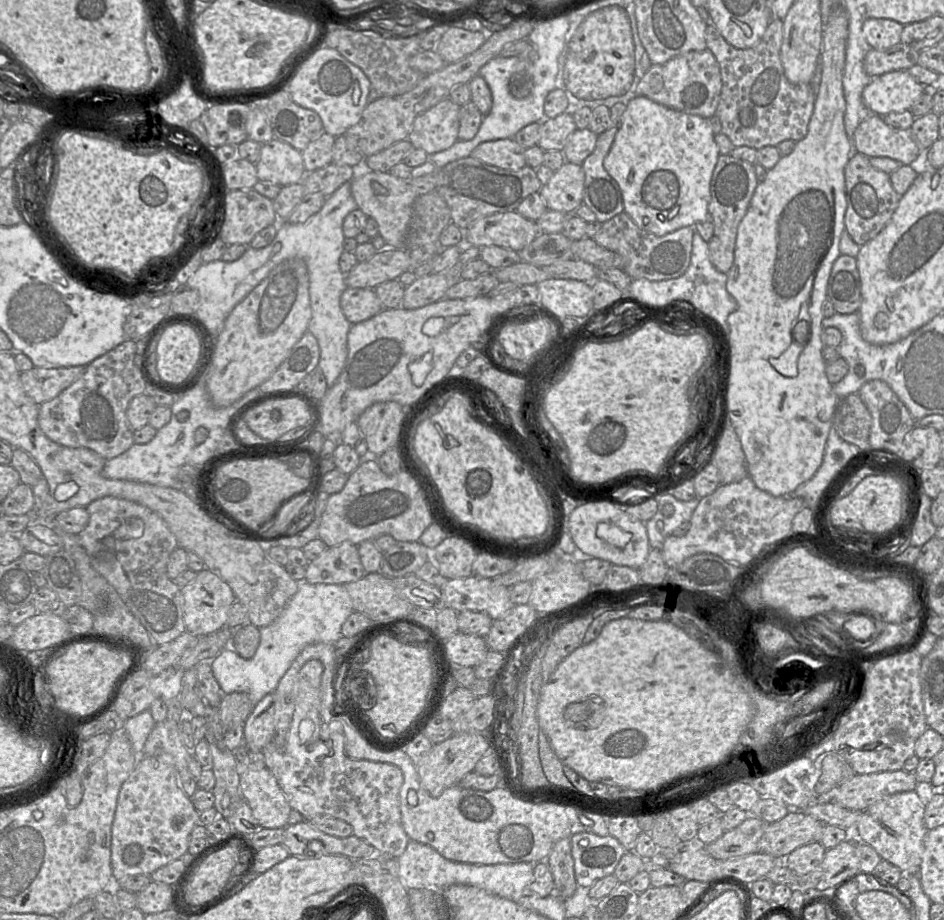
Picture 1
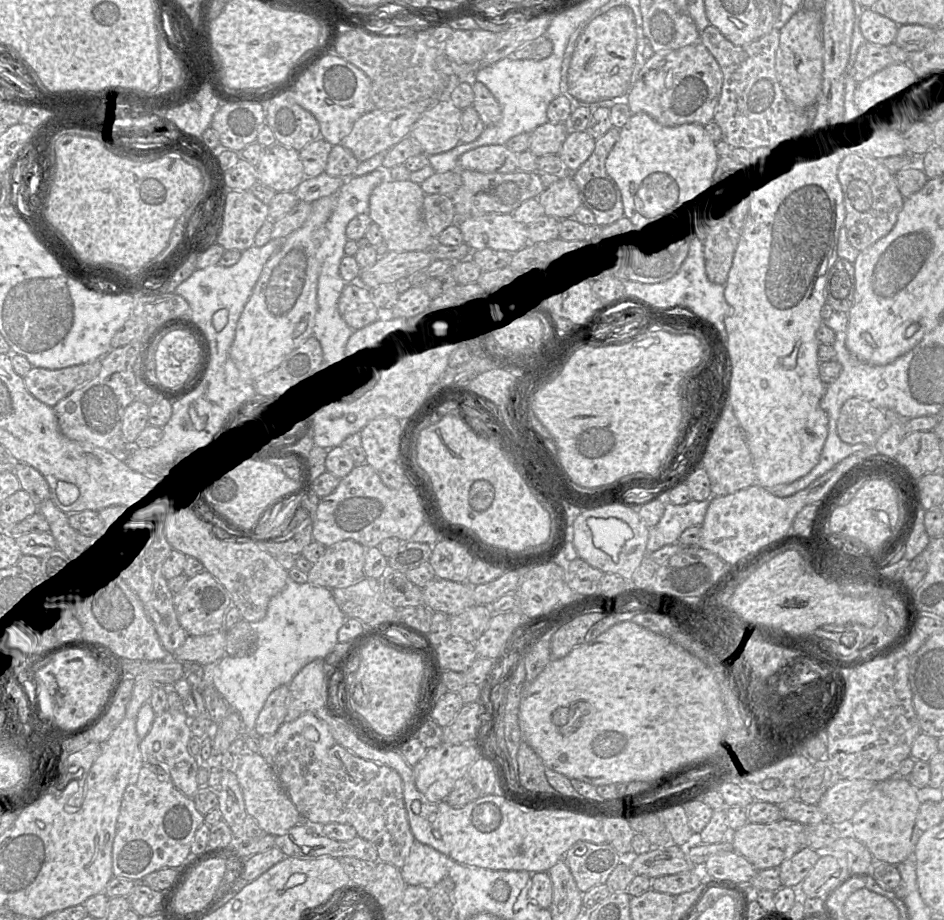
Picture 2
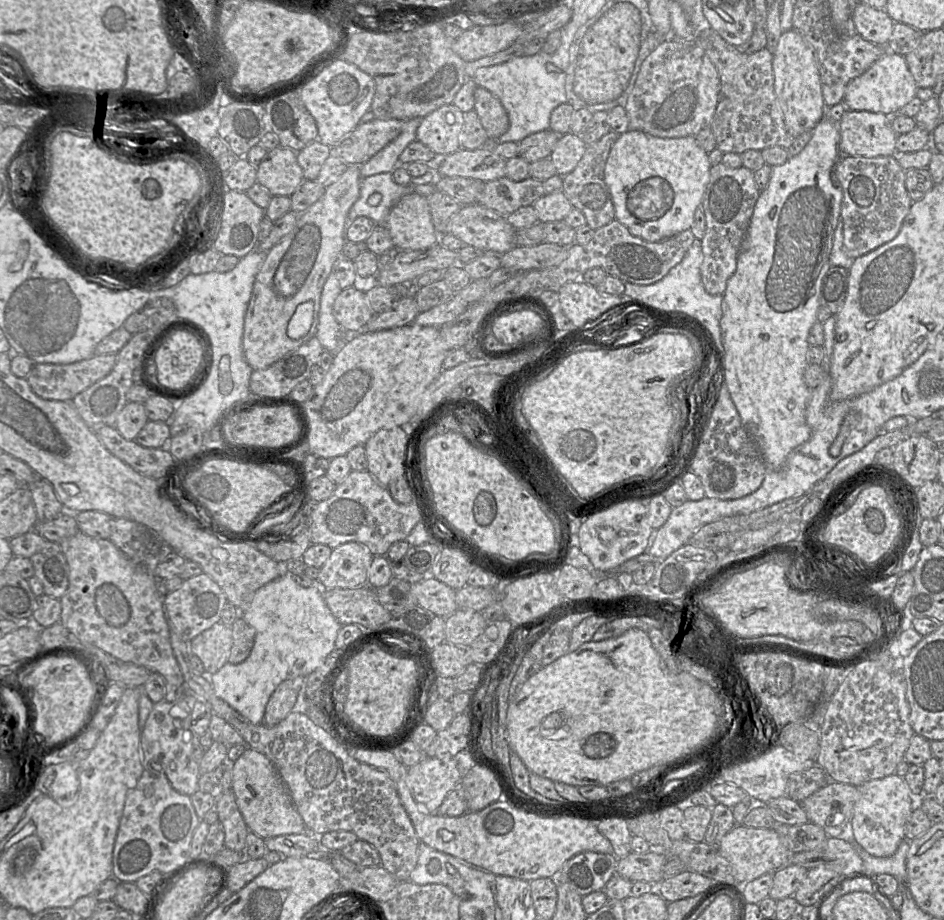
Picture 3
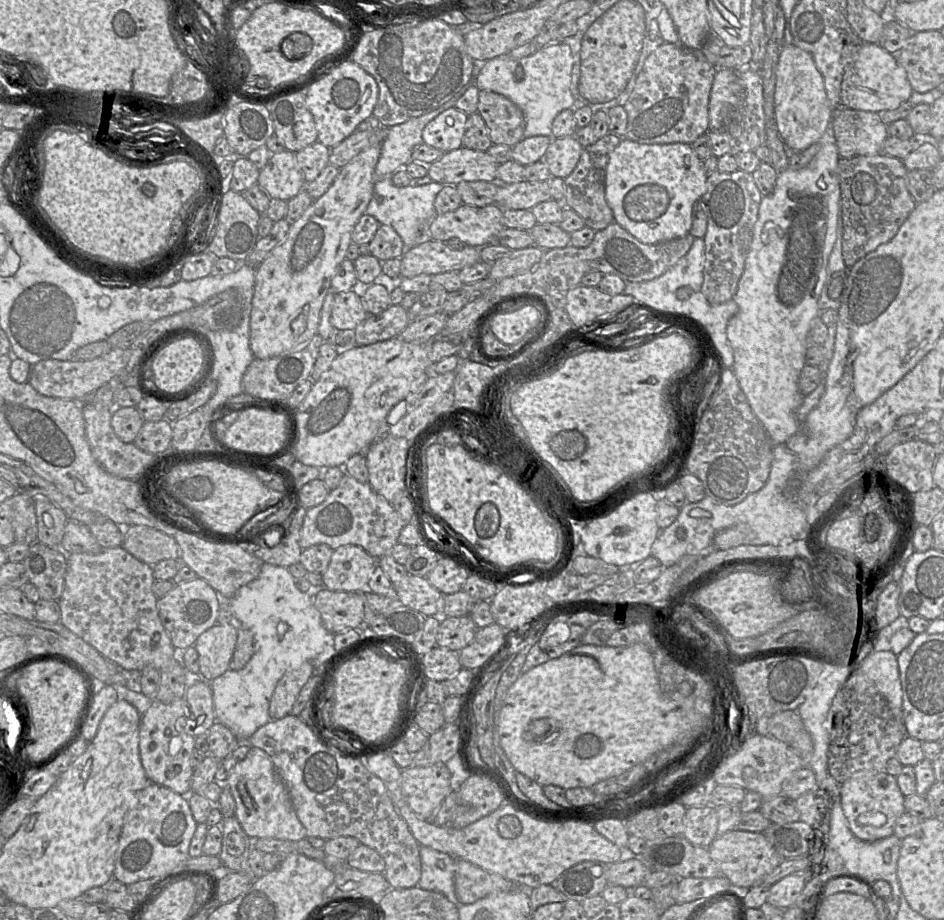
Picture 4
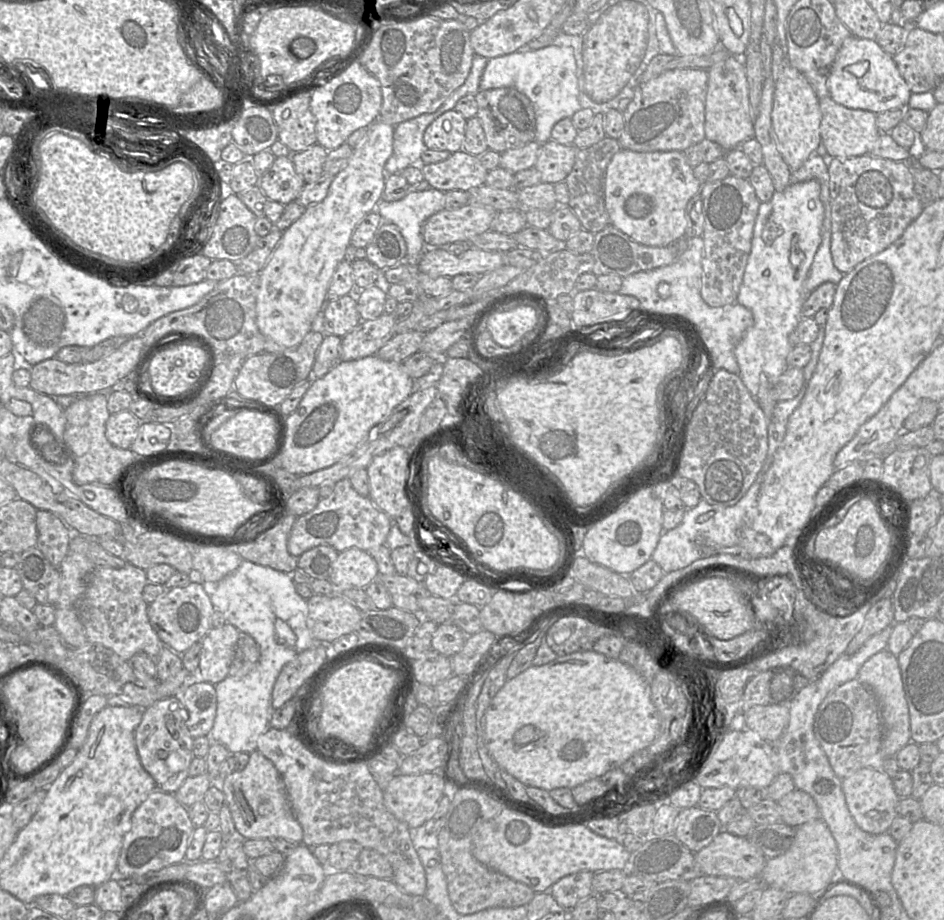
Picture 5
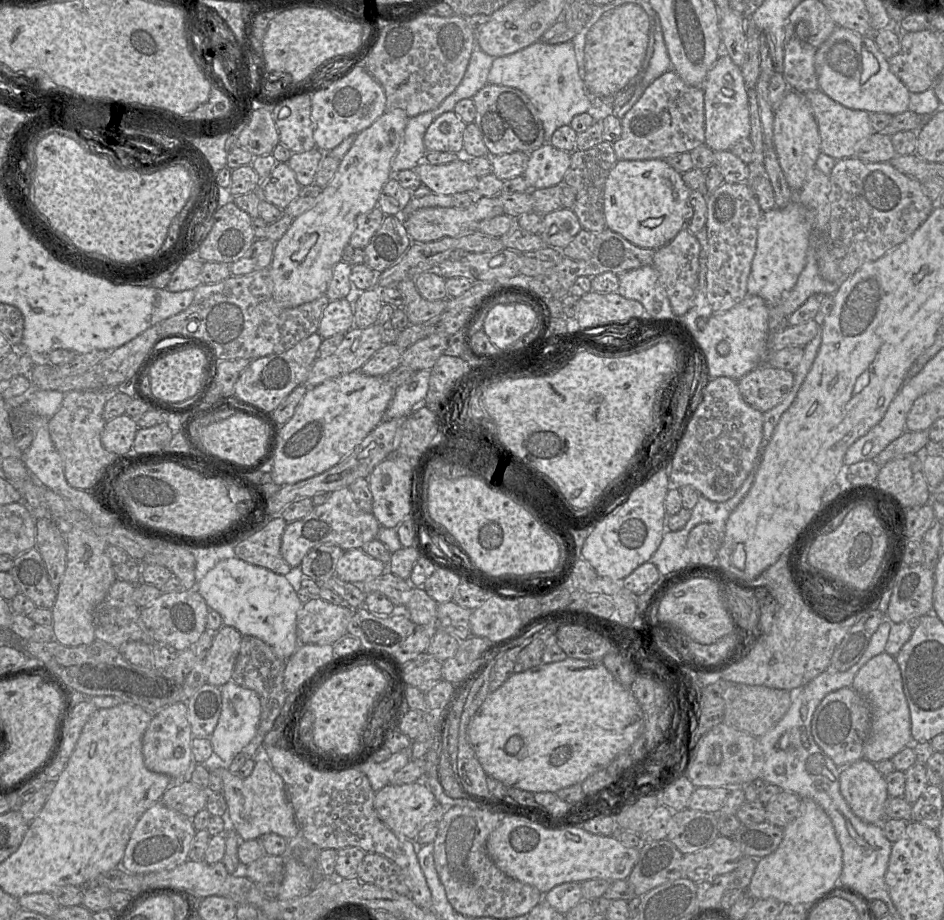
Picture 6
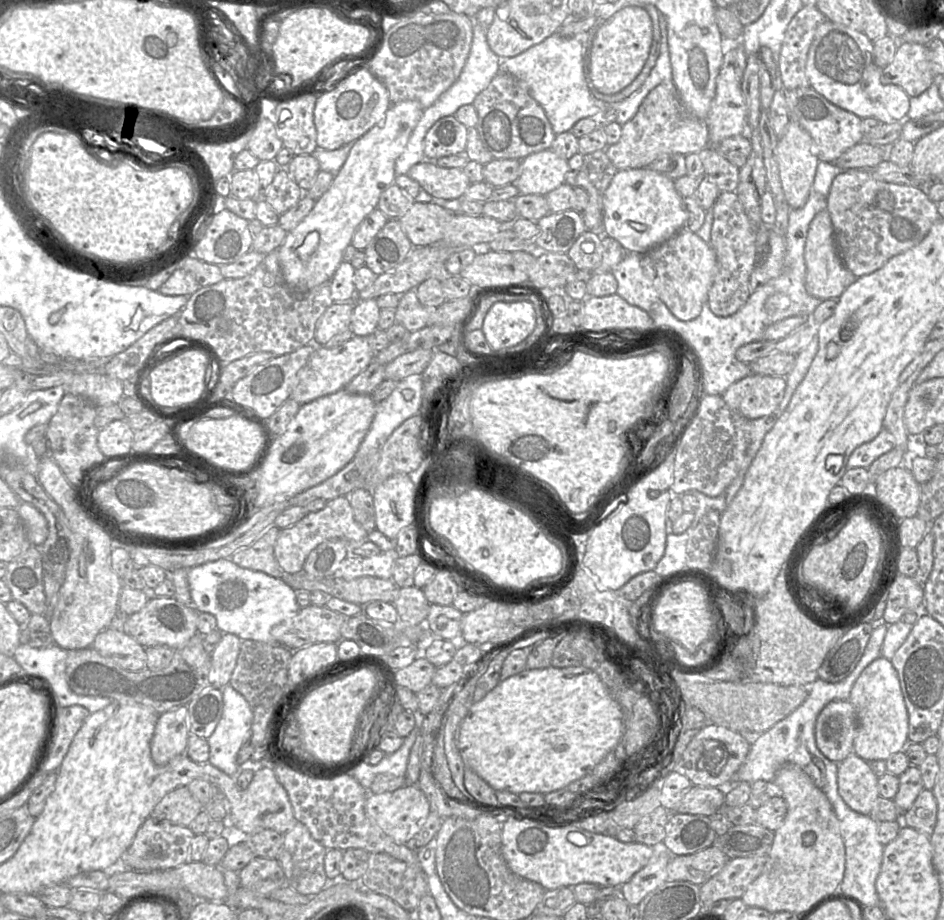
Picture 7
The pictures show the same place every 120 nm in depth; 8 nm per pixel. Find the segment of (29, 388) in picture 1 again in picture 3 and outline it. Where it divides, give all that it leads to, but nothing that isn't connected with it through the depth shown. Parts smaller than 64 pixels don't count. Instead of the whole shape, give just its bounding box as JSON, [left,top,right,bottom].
[26,354,116,400]

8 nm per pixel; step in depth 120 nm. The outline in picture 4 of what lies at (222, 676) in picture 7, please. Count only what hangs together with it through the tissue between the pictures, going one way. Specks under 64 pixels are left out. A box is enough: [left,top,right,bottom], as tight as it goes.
[195,624,237,681]

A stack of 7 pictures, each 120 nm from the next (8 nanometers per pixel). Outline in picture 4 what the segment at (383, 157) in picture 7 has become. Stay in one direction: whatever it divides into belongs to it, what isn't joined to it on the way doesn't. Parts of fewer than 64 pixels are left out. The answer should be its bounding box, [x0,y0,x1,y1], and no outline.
[250,144,381,359]

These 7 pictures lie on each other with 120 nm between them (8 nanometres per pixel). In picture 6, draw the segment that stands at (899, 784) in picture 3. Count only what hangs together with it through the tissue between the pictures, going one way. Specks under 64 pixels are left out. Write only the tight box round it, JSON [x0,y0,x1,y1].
[840,759,889,824]

